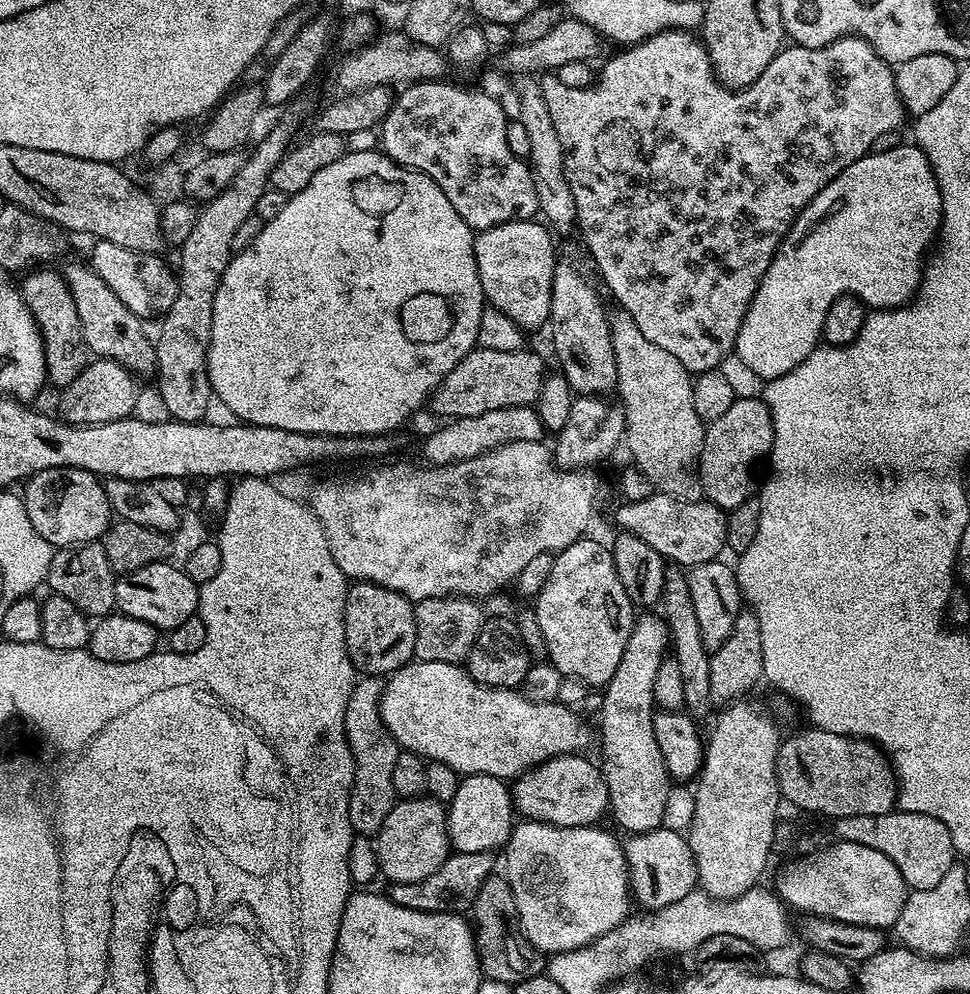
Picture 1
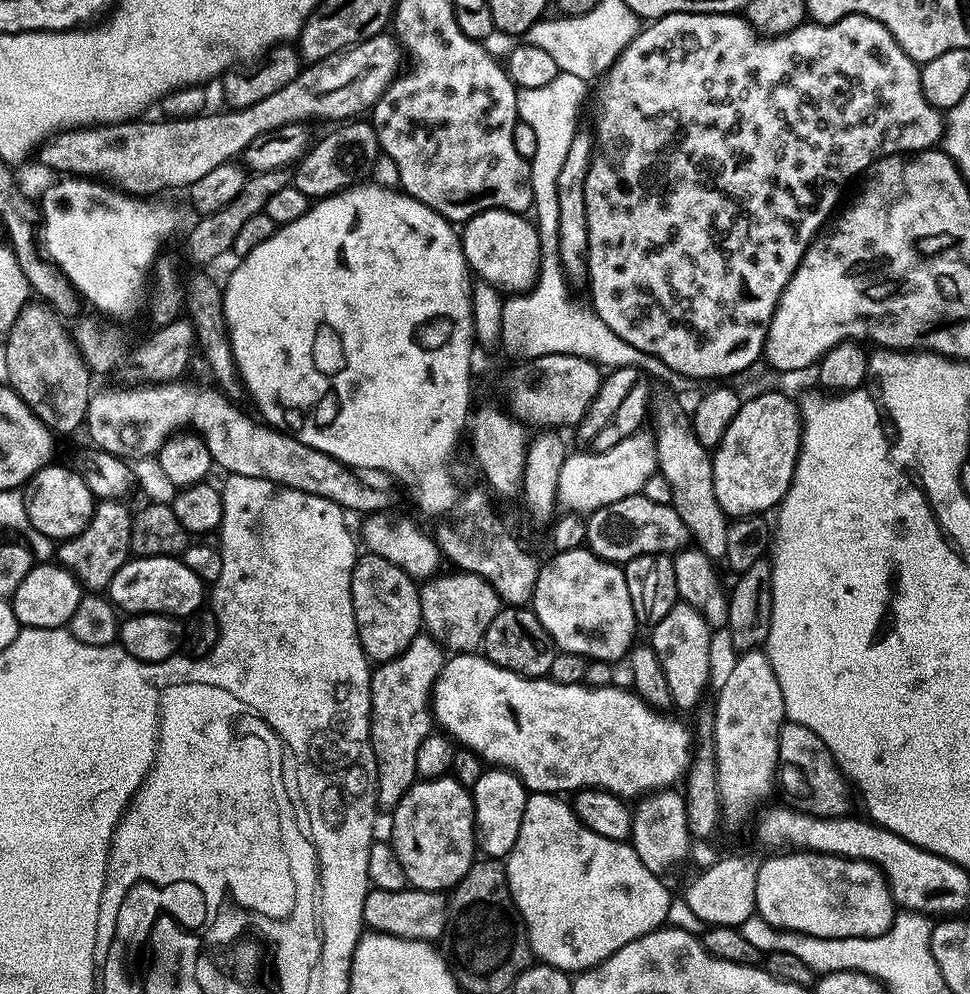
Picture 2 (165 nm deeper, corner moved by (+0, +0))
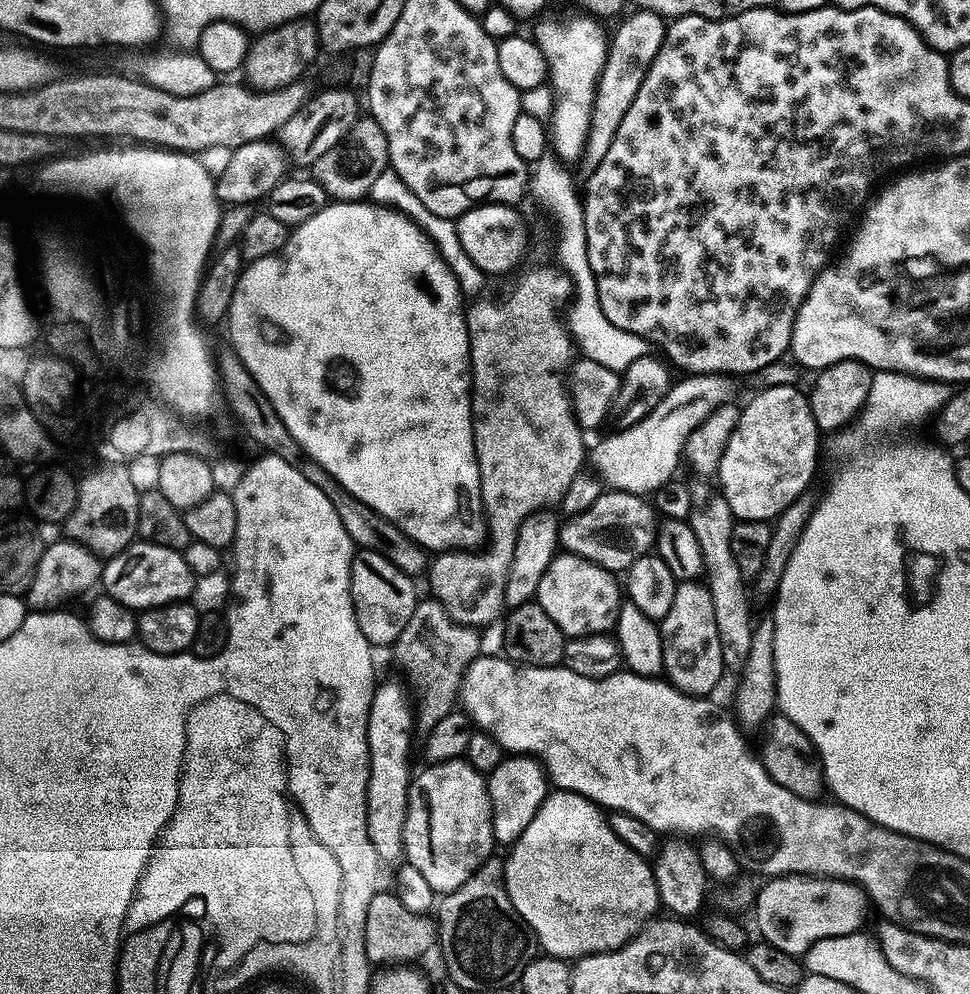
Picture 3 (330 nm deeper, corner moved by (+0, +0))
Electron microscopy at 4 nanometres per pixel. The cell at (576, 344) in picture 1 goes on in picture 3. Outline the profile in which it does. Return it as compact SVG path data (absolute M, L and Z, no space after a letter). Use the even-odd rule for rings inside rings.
M643 10L630 12L619 21L621 24L617 26L616 33L614 31L611 33L608 41L608 57L596 87L588 141L582 157L582 165L584 164L585 173L588 174L597 168L602 158L606 158L606 150L610 150L610 142L614 142L614 134L618 134L618 126L622 126L622 118L626 118L626 110L630 110L630 102L634 102L664 41L665 17L659 16L657 12Z

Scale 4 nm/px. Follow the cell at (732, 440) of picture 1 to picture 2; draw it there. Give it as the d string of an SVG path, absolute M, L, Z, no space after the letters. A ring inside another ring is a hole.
M764 392L741 403L734 422L726 426L722 442L711 453L714 498L718 498L725 516L768 514L779 505L790 486L800 453L800 430L797 401L780 392Z

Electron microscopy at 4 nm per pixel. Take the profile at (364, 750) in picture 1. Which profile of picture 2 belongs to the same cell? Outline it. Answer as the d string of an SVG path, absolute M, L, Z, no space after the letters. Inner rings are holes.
M421 634L410 642L405 652L372 668L372 714L368 717L368 739L376 759L376 802L381 809L395 808L406 790L417 783L418 742L422 742L422 738L426 738L434 728L430 695L445 659L445 649L431 636Z

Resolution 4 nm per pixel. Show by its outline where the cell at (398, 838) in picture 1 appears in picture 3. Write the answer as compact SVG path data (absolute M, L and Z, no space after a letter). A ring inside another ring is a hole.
M461 758L441 764L429 763L415 773L408 787L404 823L406 863L417 869L436 894L458 890L480 871L497 847L492 821L492 803L485 773L474 770Z

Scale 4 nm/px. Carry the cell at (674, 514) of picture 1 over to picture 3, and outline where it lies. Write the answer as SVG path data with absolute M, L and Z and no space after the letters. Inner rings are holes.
M604 490L604 493L593 502L589 508L581 510L577 516L566 519L560 525L560 548L565 553L581 556L598 566L602 566L607 572L613 574L623 573L640 556L649 555L656 543L657 513L653 505L643 496L635 496L629 492Z

